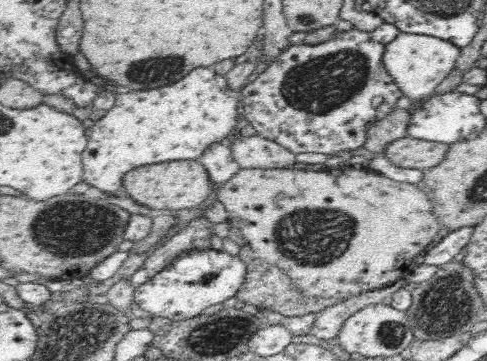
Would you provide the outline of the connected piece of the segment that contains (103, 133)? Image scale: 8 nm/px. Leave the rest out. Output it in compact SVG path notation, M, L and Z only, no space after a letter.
M213 67L195 69L185 79L175 85L159 87L153 91L131 91L117 95L117 103L89 131L89 145L83 153L83 181L95 185L103 193L127 195L123 193L123 179L133 169L149 163L197 159L203 149L215 141L221 141L237 123L237 105L241 99L241 90L233 91L226 84L226 79L213 73Z

